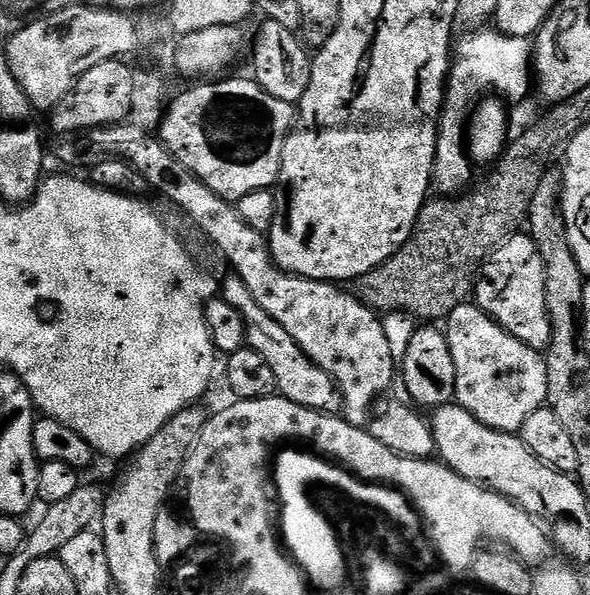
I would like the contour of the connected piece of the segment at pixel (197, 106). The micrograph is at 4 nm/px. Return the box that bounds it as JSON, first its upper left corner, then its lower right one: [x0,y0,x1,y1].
[157,78,297,201]

